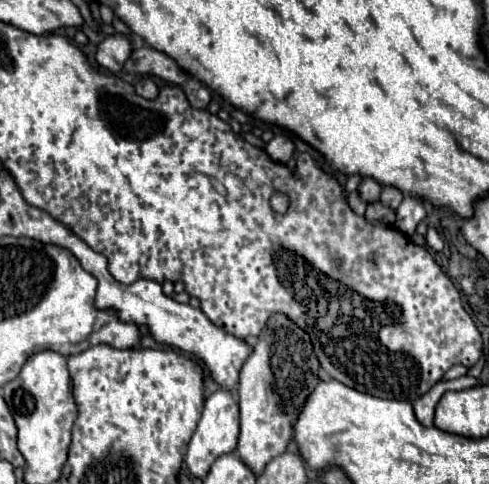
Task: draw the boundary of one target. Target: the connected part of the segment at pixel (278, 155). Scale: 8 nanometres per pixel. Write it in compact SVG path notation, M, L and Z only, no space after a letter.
M284 134L274 136L274 138L266 144L268 156L270 156L274 162L282 162L282 164L286 164L286 162L292 158L294 148L296 148L294 142L292 142L288 136L284 136Z

